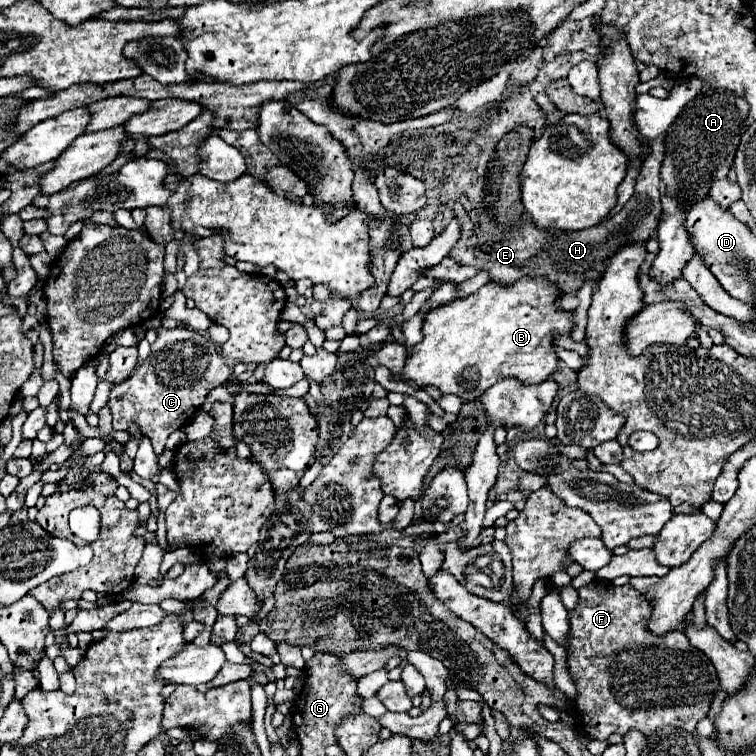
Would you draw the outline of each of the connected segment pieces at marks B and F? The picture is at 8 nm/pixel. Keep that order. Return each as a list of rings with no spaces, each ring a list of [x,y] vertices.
[[[524,278],[510,286],[498,286],[494,282],[482,286],[468,298],[452,300],[446,306],[428,312],[422,326],[422,342],[406,352],[406,362],[400,374],[392,374],[394,380],[410,380],[418,388],[434,386],[442,396],[454,394],[462,402],[472,402],[480,398],[490,386],[504,378],[516,378],[524,386],[540,384],[550,378],[558,366],[558,356],[554,354],[552,338],[558,334],[570,334],[574,328],[572,312],[556,310],[558,288],[544,278]]]
[[[596,578],[588,586],[580,588],[578,590],[578,596],[580,596],[580,600],[578,600],[576,608],[570,610],[570,644],[568,644],[568,658],[566,658],[568,672],[570,672],[570,676],[572,676],[574,684],[576,684],[576,712],[574,712],[574,718],[578,722],[578,730],[582,734],[594,738],[594,740],[606,740],[614,732],[626,734],[632,728],[640,730],[646,736],[652,736],[656,732],[656,728],[660,728],[660,726],[676,726],[676,728],[682,728],[686,732],[696,732],[696,724],[702,718],[708,716],[710,702],[712,702],[714,694],[720,688],[720,680],[716,676],[716,668],[712,666],[712,662],[700,650],[696,650],[694,646],[690,646],[690,642],[686,640],[686,634],[682,630],[668,632],[666,636],[654,636],[654,634],[650,634],[650,630],[646,628],[646,620],[650,620],[650,604],[630,584],[616,588],[612,582],[606,582],[606,580],[598,580]]]

